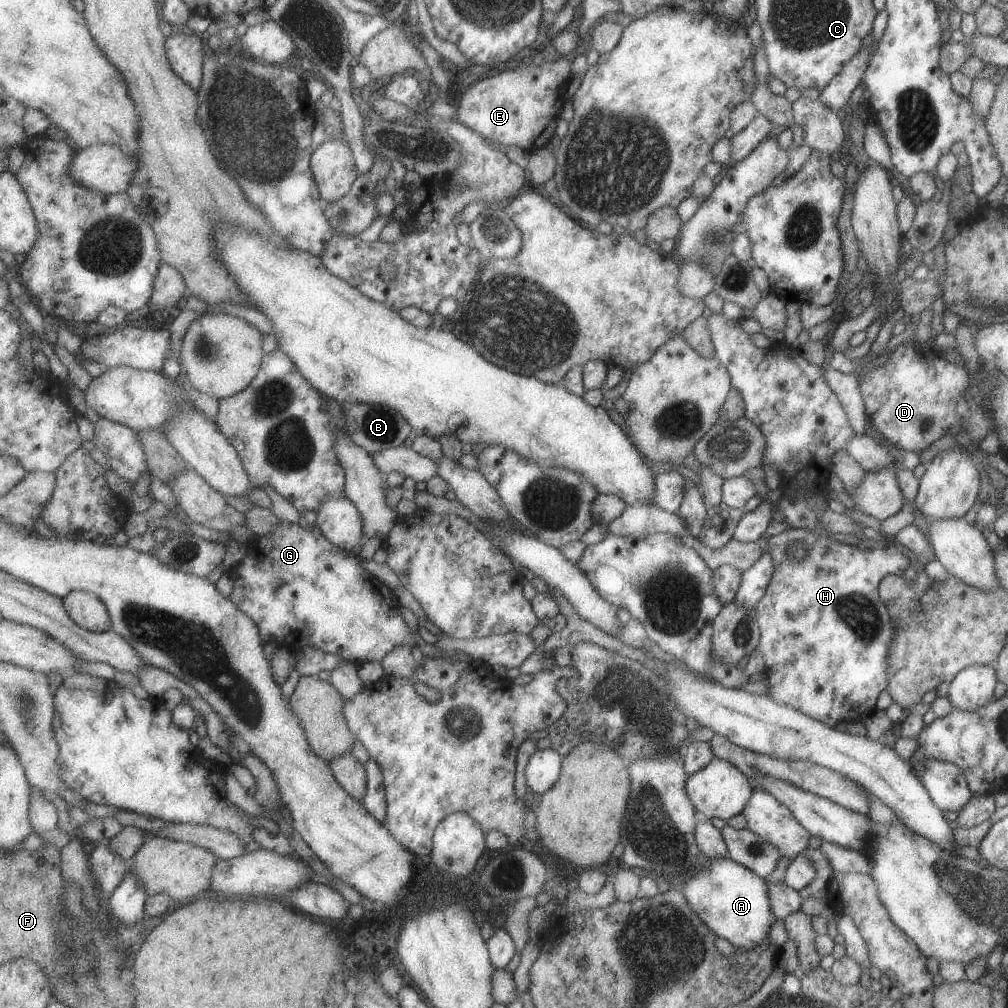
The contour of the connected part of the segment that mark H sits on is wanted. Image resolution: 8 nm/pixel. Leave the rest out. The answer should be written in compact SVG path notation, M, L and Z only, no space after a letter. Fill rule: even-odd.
M787 529L784 532L779 532L775 536L768 538L768 552L773 562L773 575L771 581L767 584L762 598L755 608L755 621L760 631L756 650L763 657L764 673L766 674L767 693L775 702L779 702L788 708L793 708L811 716L814 720L821 722L829 727L834 727L835 723L844 721L861 721L867 714L875 710L875 702L879 693L886 691L887 687L887 650L889 650L889 642L893 638L893 626L891 626L891 618L887 614L883 602L878 598L878 585L881 578L887 574L901 576L903 570L911 565L909 558L899 550L900 548L894 543L881 547L880 549L867 548L865 545L845 546L841 545L825 536L825 534L813 534L809 529ZM791 542L799 542L805 548L805 556L801 560L795 560L787 554L787 546L791 546Z

